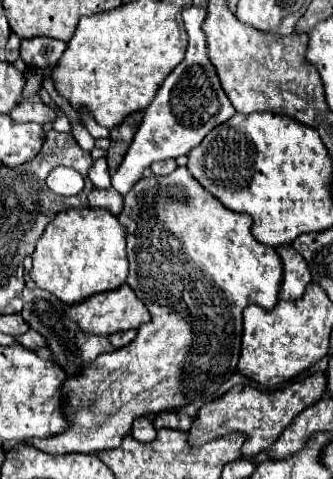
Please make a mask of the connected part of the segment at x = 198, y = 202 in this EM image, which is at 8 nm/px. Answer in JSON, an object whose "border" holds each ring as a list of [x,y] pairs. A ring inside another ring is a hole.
{"border":[[[177,167],[171,175],[163,175],[163,177],[155,177],[151,175],[149,179],[141,179],[133,185],[133,189],[123,197],[125,199],[125,207],[123,211],[117,215],[117,219],[121,221],[121,225],[127,229],[127,257],[129,257],[129,277],[127,277],[127,285],[135,291],[135,295],[145,303],[145,307],[151,313],[151,321],[141,325],[137,329],[137,337],[121,347],[115,349],[111,353],[103,353],[99,355],[93,363],[89,363],[89,367],[79,375],[79,379],[67,379],[67,383],[63,383],[63,395],[67,395],[67,403],[63,403],[63,411],[67,411],[67,415],[71,415],[71,427],[67,427],[67,431],[63,431],[63,435],[53,435],[51,439],[27,439],[25,445],[35,447],[43,453],[49,455],[67,455],[67,453],[97,453],[101,449],[113,449],[119,447],[123,437],[129,435],[131,425],[137,417],[147,415],[147,413],[161,413],[165,409],[173,409],[173,407],[183,407],[187,403],[193,403],[197,399],[203,399],[205,395],[213,395],[235,371],[237,371],[237,361],[239,361],[239,349],[241,349],[241,335],[243,335],[243,309],[249,305],[259,305],[267,311],[271,311],[275,307],[277,293],[281,287],[281,279],[283,279],[283,263],[277,255],[277,251],[273,247],[267,247],[263,243],[259,243],[253,235],[251,235],[251,217],[247,213],[233,213],[227,207],[223,207],[215,197],[209,195],[209,191],[205,191],[203,187],[199,187],[199,183],[191,177],[191,173],[185,167]],[[147,259],[151,259],[153,263],[159,265],[159,271],[155,277],[151,277],[147,273]]]}

